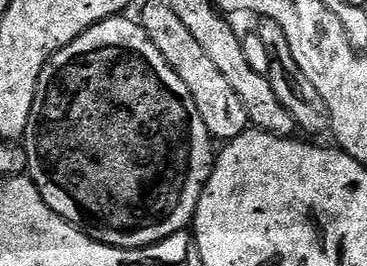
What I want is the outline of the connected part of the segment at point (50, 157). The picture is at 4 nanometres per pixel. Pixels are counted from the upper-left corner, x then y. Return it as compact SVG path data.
M128 16L107 18L104 22L94 24L82 36L78 36L70 44L66 44L42 68L42 76L38 80L38 88L34 96L34 108L30 112L30 124L26 124L26 132L22 139L22 149L28 157L27 177L38 188L42 200L58 216L62 216L71 226L84 231L95 242L107 246L117 246L123 250L141 250L143 246L155 246L163 238L179 234L189 229L196 217L196 205L204 191L204 185L212 174L214 165L214 139L209 134L206 124L202 124L202 116L198 116L198 104L194 104L194 96L190 96L186 84L178 80L174 68L162 60L162 52L150 44L150 36L140 26L139 21L128 19Z

